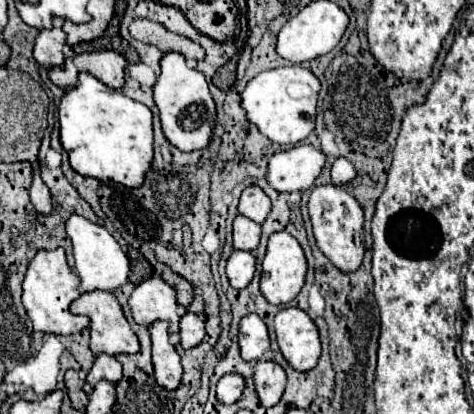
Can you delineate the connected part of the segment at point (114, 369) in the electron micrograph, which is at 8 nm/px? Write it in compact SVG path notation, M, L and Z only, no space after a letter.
M103 353L103 355L99 355L99 357L95 359L93 369L89 371L83 389L85 389L87 393L91 393L93 387L95 387L99 381L107 379L107 381L117 383L121 377L123 377L123 365L121 365L113 355L105 355L105 353Z

